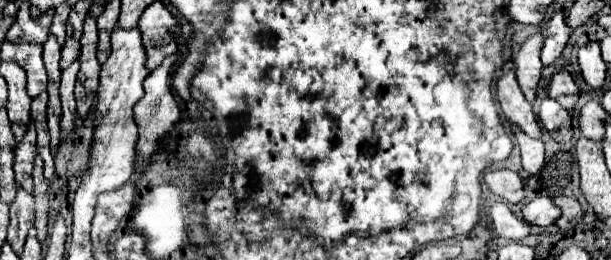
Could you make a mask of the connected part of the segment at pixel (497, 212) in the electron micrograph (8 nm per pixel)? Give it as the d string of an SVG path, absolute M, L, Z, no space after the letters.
M497 202L491 206L491 218L493 218L493 228L497 236L507 238L507 240L521 240L529 234L529 224L521 218L517 218L507 204Z

